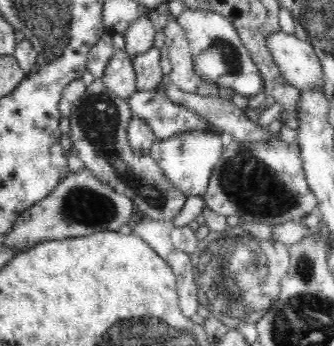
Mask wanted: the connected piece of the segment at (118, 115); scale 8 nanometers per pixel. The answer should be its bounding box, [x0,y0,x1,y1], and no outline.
[69,81,187,222]

